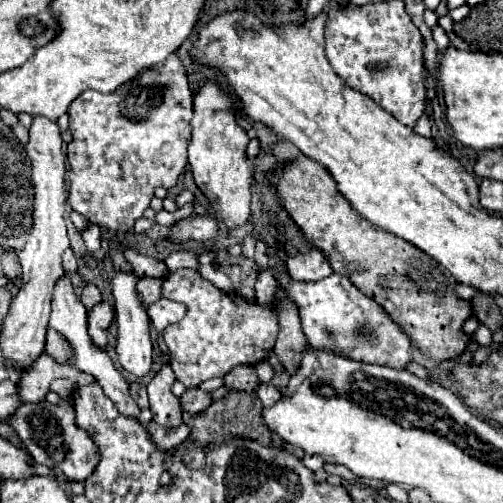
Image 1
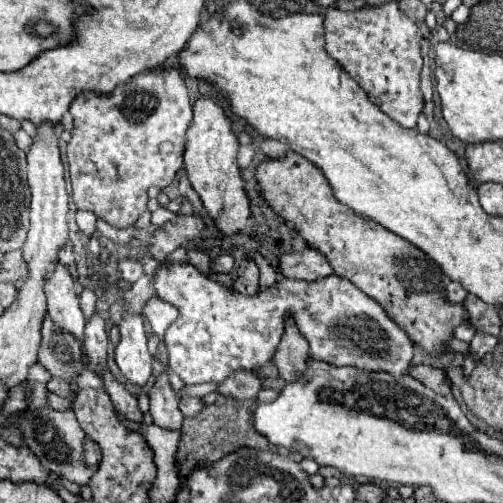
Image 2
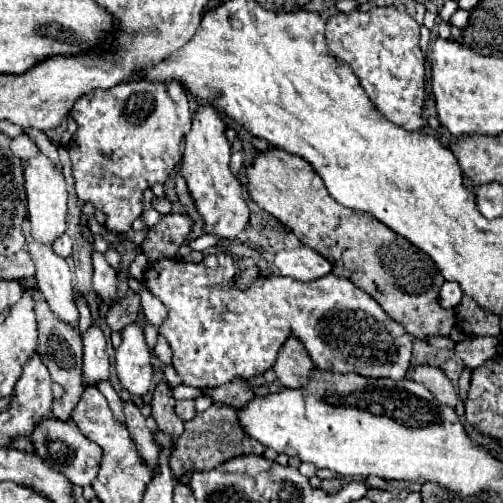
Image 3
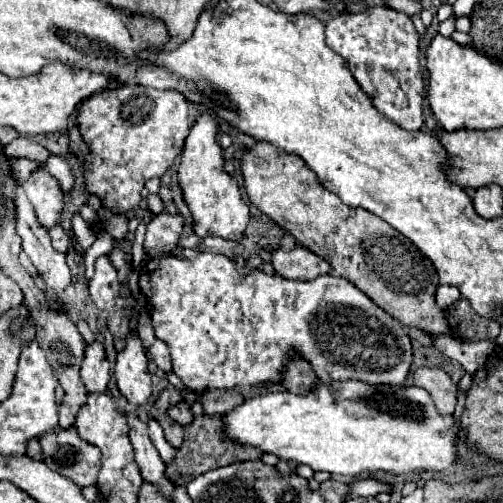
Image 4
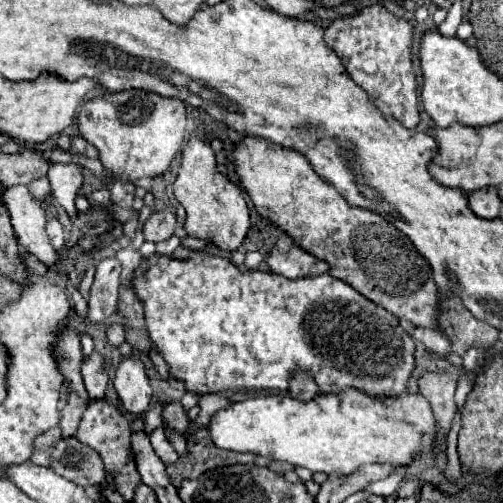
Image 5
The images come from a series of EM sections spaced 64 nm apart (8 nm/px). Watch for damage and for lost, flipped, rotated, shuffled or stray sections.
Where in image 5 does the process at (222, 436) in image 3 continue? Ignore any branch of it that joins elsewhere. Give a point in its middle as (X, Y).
(202, 455)

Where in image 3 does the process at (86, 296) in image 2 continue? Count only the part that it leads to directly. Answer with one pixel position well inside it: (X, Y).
(86, 322)

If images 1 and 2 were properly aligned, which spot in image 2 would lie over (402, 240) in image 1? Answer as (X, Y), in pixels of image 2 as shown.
(402, 240)

